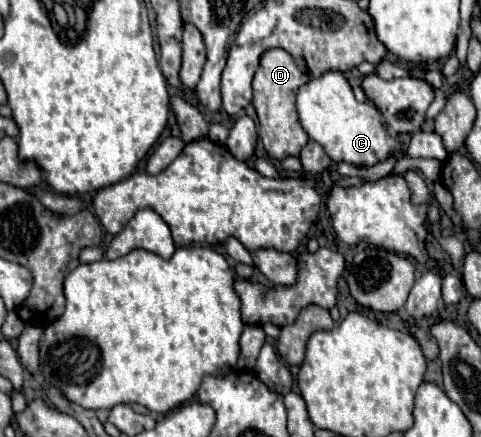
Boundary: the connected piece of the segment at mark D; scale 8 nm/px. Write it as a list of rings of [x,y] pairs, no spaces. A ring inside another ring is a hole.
[[[269,48],[259,58],[259,68],[253,78],[253,106],[259,118],[259,136],[271,158],[285,160],[287,156],[299,156],[307,144],[307,134],[299,124],[295,108],[295,96],[303,84],[309,82],[309,70],[303,58],[293,58],[283,48]]]

